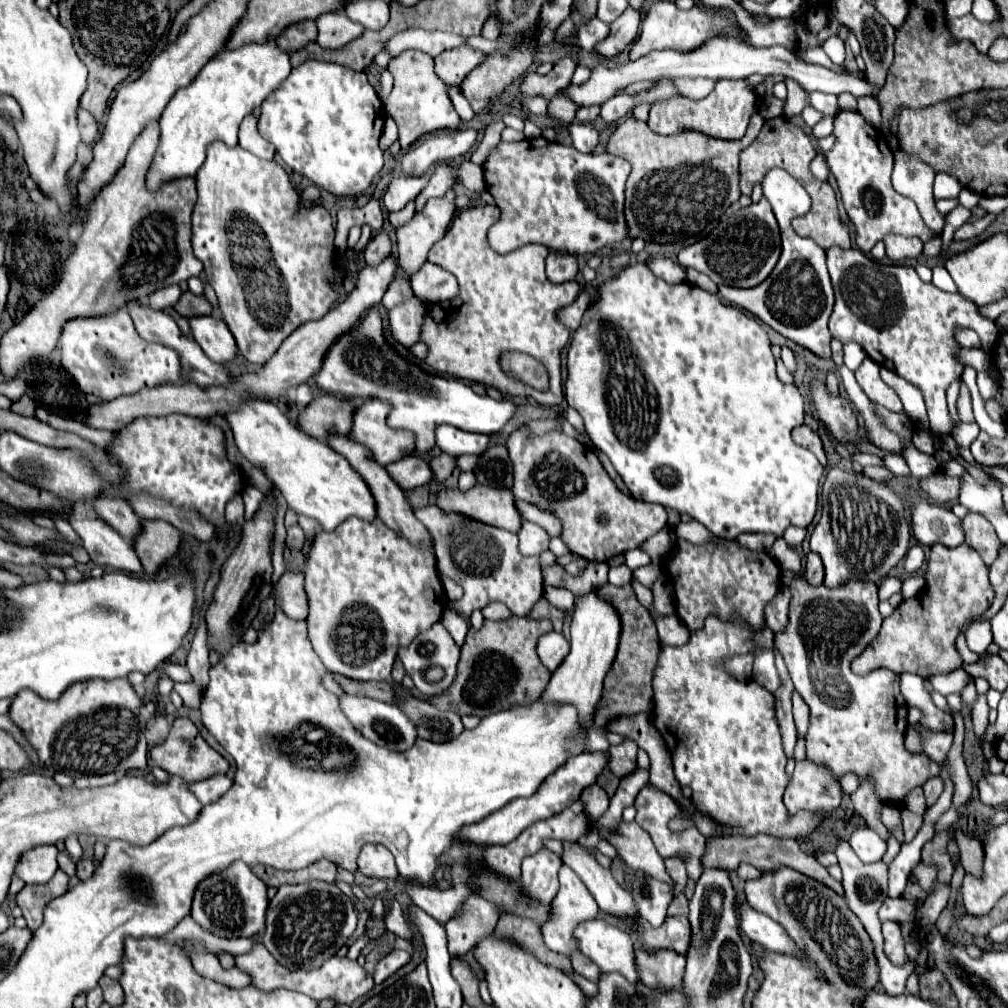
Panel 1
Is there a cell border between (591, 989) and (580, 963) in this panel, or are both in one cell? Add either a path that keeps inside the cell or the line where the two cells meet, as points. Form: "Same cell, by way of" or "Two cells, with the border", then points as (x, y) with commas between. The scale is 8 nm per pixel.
Two cells, with the border (574, 971), (578, 972), (581, 976), (587, 978), (587, 980), (590, 980), (594, 983), (598, 983)

